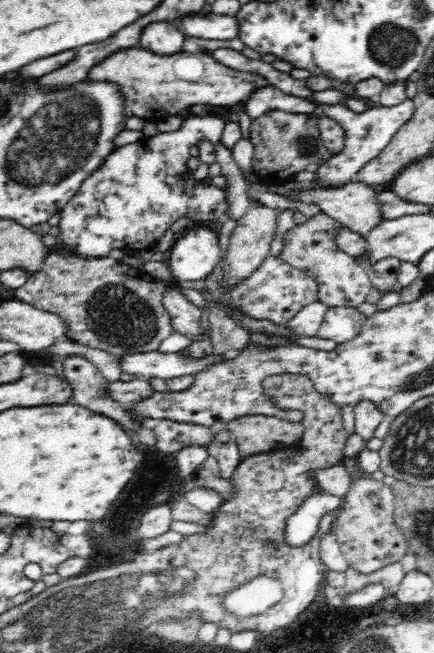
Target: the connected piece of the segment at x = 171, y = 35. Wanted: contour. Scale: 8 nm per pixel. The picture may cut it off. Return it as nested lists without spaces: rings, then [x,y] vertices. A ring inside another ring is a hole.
[[[150,22],[142,32],[138,45],[161,55],[182,51],[186,37],[172,26],[172,22]]]

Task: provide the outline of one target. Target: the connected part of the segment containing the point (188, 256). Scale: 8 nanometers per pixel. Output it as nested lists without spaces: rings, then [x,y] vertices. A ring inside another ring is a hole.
[[[196,223],[175,240],[168,250],[166,263],[178,281],[200,281],[220,262],[218,231],[204,223]]]

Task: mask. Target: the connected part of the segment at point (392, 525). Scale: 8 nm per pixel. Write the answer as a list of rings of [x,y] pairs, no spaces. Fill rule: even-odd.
[[[344,457],[343,464],[350,473],[352,484],[336,511],[332,531],[337,535],[339,547],[348,561],[348,566],[362,574],[370,574],[388,564],[394,567],[399,565],[401,558],[409,552],[410,544],[396,523],[396,494],[382,481],[368,479],[368,473],[357,467],[354,457]]]

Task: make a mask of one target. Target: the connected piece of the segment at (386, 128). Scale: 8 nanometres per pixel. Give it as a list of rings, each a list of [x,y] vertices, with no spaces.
[[[313,96],[305,98],[312,102],[317,108],[317,114],[323,114],[330,120],[337,122],[337,125],[344,131],[345,145],[344,148],[336,155],[333,155],[328,162],[322,163],[322,166],[316,168],[317,178],[316,188],[335,189],[352,183],[355,174],[373,158],[382,154],[392,140],[392,136],[402,128],[412,118],[415,106],[412,100],[406,99],[396,106],[390,107],[372,107],[362,113],[356,113],[346,107],[346,104],[323,104],[317,103]]]

